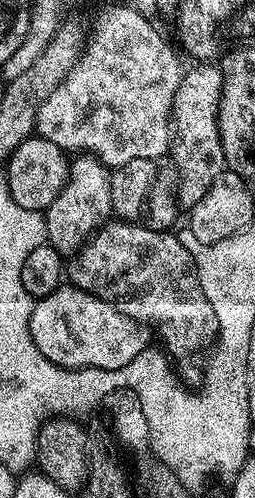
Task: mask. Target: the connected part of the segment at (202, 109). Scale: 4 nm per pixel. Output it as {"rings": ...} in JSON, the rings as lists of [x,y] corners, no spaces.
{"rings":[[[202,60],[194,67],[187,69],[180,80],[180,88],[176,88],[174,103],[170,109],[172,123],[172,137],[170,140],[169,157],[178,171],[178,189],[176,201],[179,207],[195,206],[204,196],[204,192],[213,184],[220,173],[220,168],[226,166],[224,148],[220,144],[220,128],[218,127],[218,105],[222,95],[222,68],[210,60]]]}

